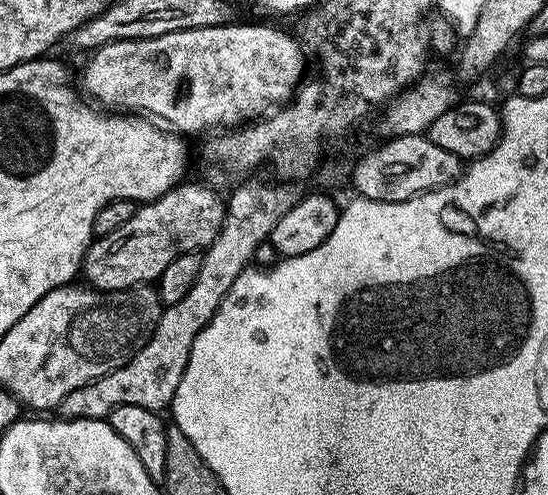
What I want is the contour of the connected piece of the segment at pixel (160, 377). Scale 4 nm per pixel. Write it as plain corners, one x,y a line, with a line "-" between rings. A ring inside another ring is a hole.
247,179
233,190
226,201
226,218
216,235
216,239
207,245
201,254
200,271
196,283
188,287
188,295
180,303
163,308
156,323
154,333
143,349
134,354
134,358
125,361
121,367
108,375
96,378
84,387
76,387
60,406
61,416
66,419
106,419
116,407
148,407
162,411
173,402
176,387
188,367
188,355
192,355
192,343
196,335
210,322
212,315
220,307
224,295
236,283
251,262
254,261
256,247
267,244
272,227
288,215
288,211
298,202
299,190
290,185
277,185
274,181

